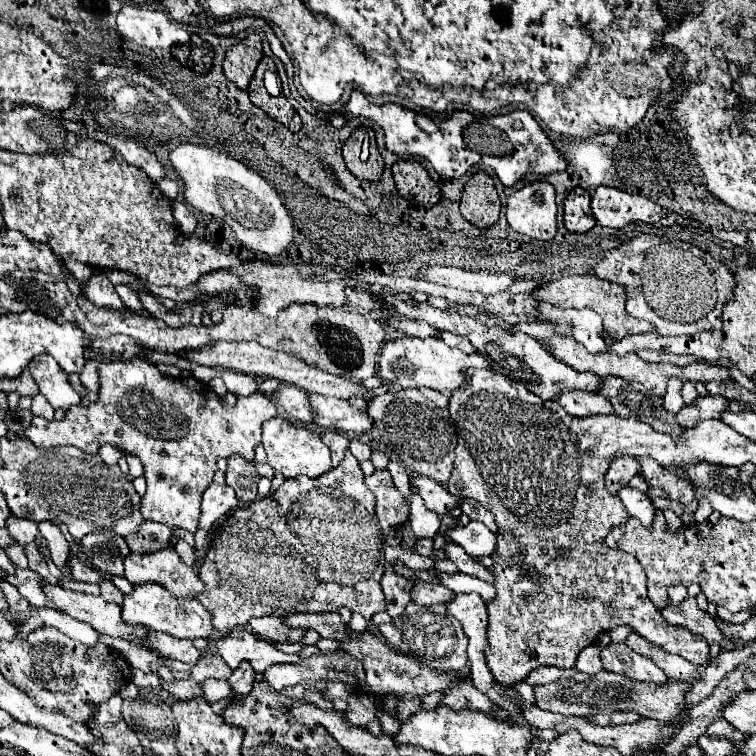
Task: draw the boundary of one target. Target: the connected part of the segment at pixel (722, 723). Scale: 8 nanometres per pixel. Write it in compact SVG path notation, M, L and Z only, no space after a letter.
M718 717L714 723L710 723L708 733L710 733L710 735L718 735L718 737L726 737L726 739L732 741L732 743L742 743L742 741L746 741L746 737L748 737L748 735L736 731L736 729L734 729L726 719L722 719L722 717Z

